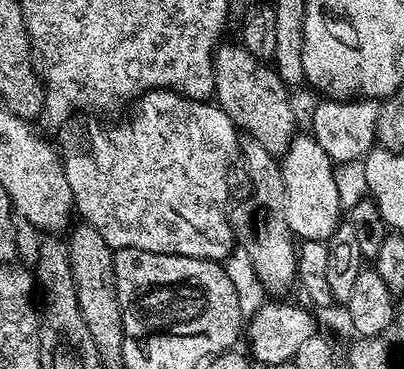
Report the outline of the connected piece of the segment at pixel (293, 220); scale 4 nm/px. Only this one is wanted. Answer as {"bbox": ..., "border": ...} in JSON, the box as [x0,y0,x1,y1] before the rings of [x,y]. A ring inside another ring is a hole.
{"bbox":[280,133,342,241],"border":[[[297,133],[289,142],[288,149],[280,160],[281,177],[284,179],[286,196],[285,217],[289,229],[297,239],[310,241],[329,241],[342,222],[340,217],[340,194],[334,178],[334,163],[324,153],[309,133]]]}

